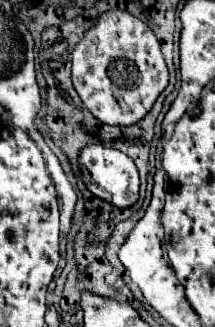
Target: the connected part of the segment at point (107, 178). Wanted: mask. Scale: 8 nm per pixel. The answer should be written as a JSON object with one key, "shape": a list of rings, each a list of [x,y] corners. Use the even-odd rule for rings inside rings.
{"shape":[[[100,145],[84,147],[84,151],[80,153],[80,171],[82,171],[82,179],[88,187],[88,191],[94,193],[96,197],[100,197],[102,201],[106,201],[118,209],[128,209],[138,201],[138,191],[140,191],[138,169],[128,155],[108,149],[108,147],[100,147]]]}

